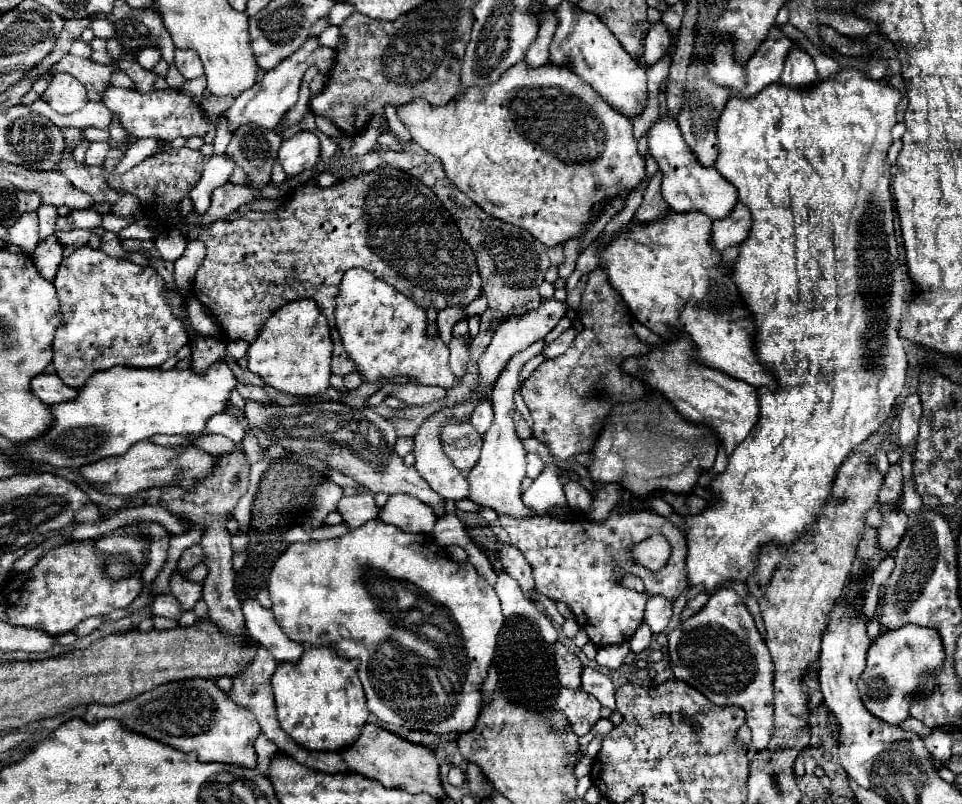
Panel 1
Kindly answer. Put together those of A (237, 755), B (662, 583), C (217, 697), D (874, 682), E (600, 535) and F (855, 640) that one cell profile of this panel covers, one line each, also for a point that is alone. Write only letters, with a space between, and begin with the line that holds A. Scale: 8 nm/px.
A C
B E
D
F

